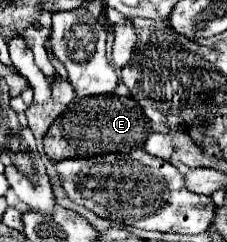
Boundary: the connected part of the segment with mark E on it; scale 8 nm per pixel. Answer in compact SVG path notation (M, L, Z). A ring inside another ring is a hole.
M75 97L65 107L65 113L61 113L61 117L57 117L43 135L43 151L51 161L77 159L97 153L115 153L123 149L143 149L149 135L149 119L141 111L139 103L131 97Z

